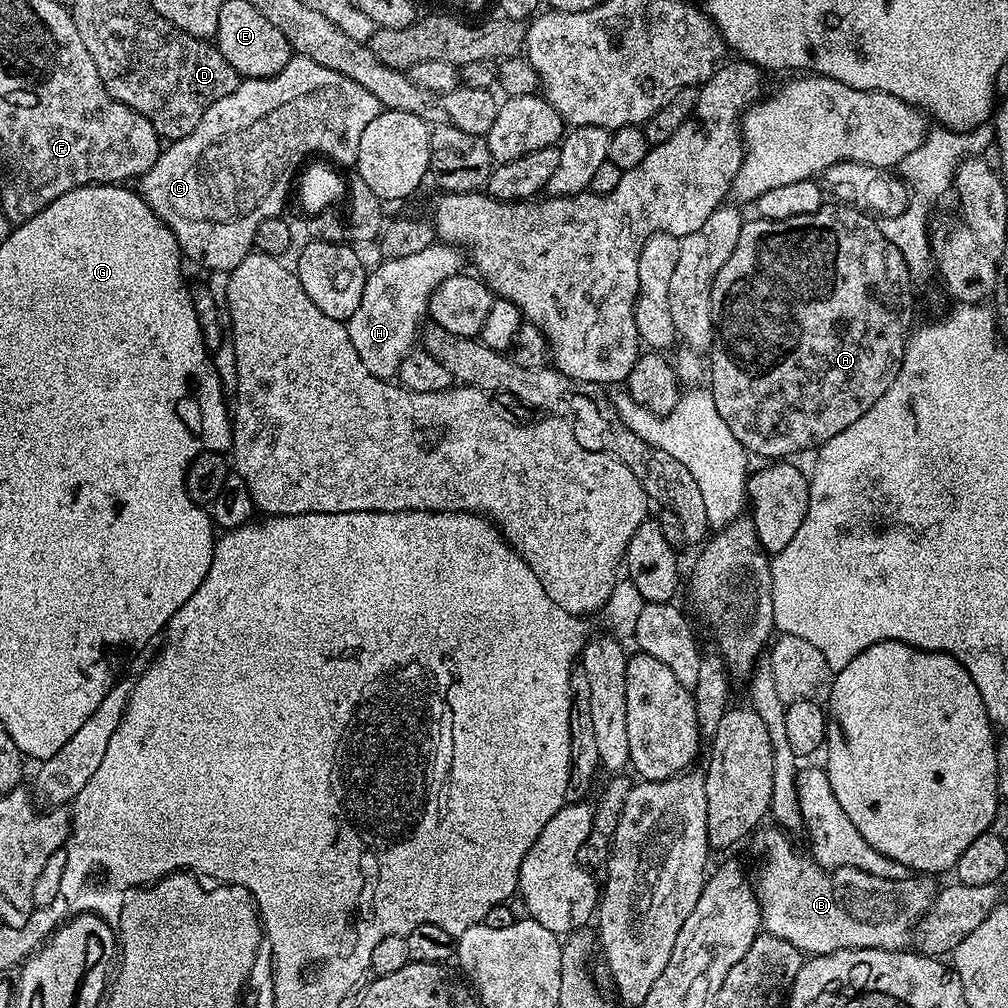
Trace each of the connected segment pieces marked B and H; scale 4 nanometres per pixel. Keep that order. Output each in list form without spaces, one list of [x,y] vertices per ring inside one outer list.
[[[792,844],[787,847],[778,845],[774,853],[774,859],[772,860],[771,872],[767,872],[762,880],[764,889],[761,887],[758,892],[762,901],[762,924],[766,929],[767,935],[782,938],[786,942],[790,942],[794,945],[798,951],[811,954],[812,956],[828,956],[831,952],[840,952],[844,948],[881,948],[887,952],[894,952],[903,949],[905,945],[909,943],[913,924],[920,919],[920,916],[926,911],[928,905],[931,904],[934,899],[934,888],[931,888],[931,886],[924,881],[927,879],[924,878],[912,878],[916,880],[891,880],[888,876],[880,876],[881,874],[877,874],[876,872],[862,872],[859,868],[836,868],[834,874],[836,874],[836,877],[828,876],[832,874],[829,874],[825,869],[821,868],[820,865],[811,858],[805,858],[805,860],[803,860],[803,858],[796,853]]]
[[[434,242],[419,254],[413,254],[407,258],[384,260],[376,269],[373,267],[369,271],[368,281],[362,290],[362,302],[358,302],[358,310],[354,310],[352,317],[346,321],[354,348],[358,350],[358,356],[365,368],[377,374],[399,373],[402,358],[413,351],[415,344],[412,343],[415,340],[417,343],[418,329],[422,324],[420,315],[423,317],[427,313],[428,299],[431,298],[432,291],[442,282],[446,282],[446,278],[457,275],[461,271],[460,256],[461,253],[451,244]]]

